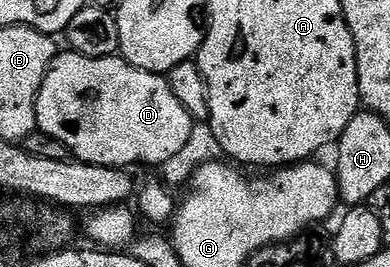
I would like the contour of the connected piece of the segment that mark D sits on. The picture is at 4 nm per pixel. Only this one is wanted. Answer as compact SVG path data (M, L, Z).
M70 50L60 51L45 74L45 82L37 94L35 109L37 110L38 131L64 144L71 151L72 157L84 164L105 164L108 168L122 168L124 170L130 169L132 167L130 164L167 164L174 156L181 155L191 140L191 127L193 127L191 115L189 110L185 110L185 106L181 106L181 102L177 102L177 97L173 94L166 75L141 70L137 66L133 66L128 60L124 60L119 54L105 58L89 58Z

